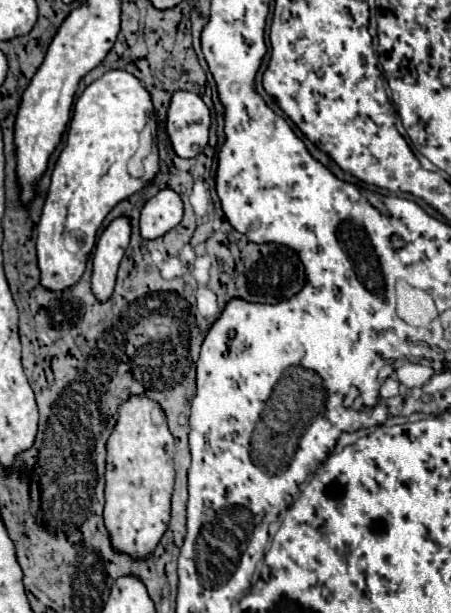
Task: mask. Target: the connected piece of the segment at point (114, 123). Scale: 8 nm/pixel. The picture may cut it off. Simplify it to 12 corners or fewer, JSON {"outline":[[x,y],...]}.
{"outline":[[135,75],[77,99],[37,225],[41,285],[81,279],[103,219],[153,113]]}

